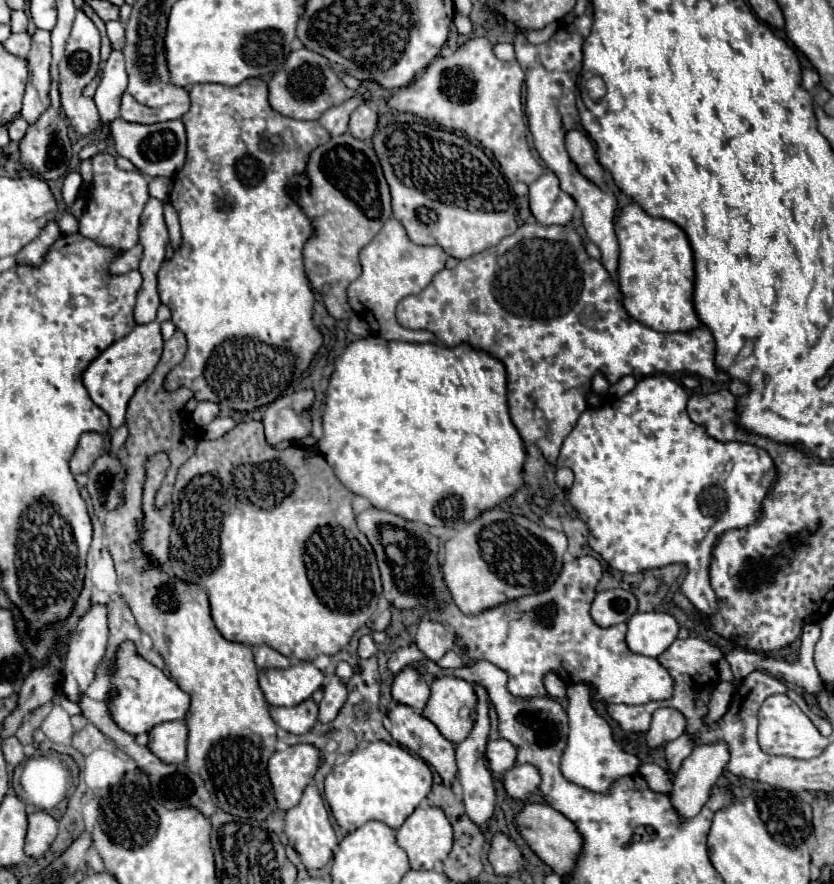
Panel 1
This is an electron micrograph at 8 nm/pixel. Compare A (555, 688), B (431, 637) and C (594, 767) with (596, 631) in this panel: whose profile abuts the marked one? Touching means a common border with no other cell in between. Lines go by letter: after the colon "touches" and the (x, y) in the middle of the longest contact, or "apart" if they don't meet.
A: touches (556, 675)
B: touches (446, 625)
C: touches (584, 683)

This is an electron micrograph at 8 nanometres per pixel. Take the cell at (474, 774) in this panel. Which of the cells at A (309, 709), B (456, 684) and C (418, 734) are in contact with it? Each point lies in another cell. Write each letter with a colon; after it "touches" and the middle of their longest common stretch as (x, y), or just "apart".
A: apart
B: touches (475, 716)
C: touches (455, 761)

